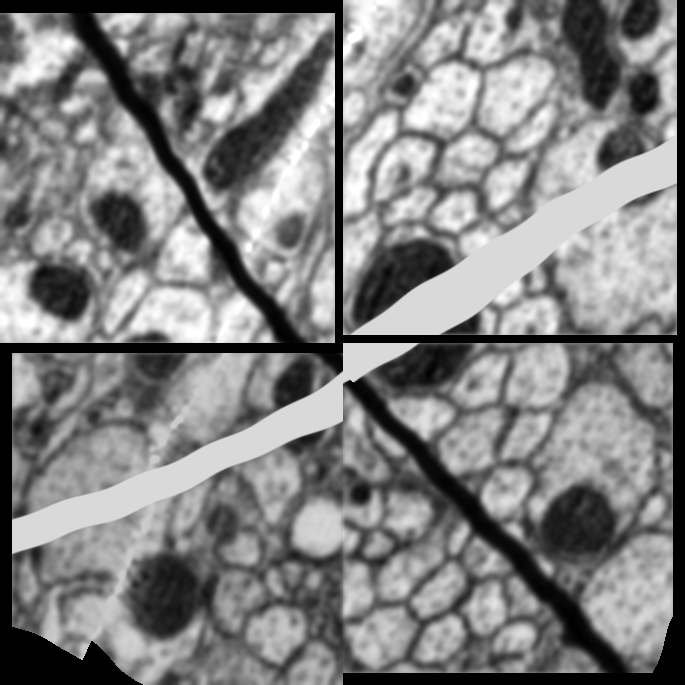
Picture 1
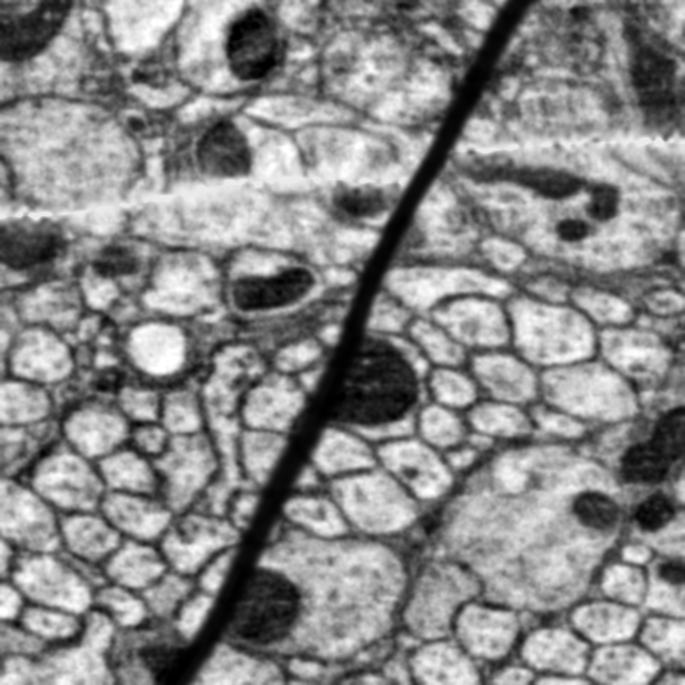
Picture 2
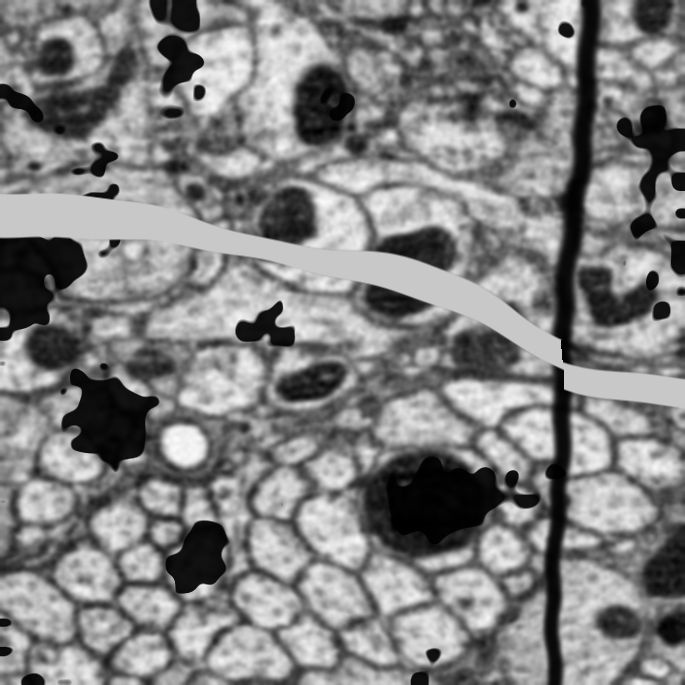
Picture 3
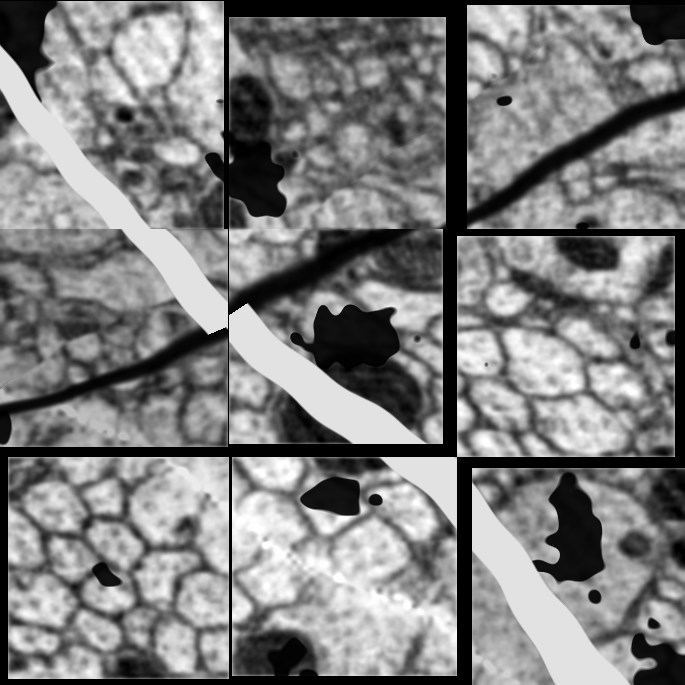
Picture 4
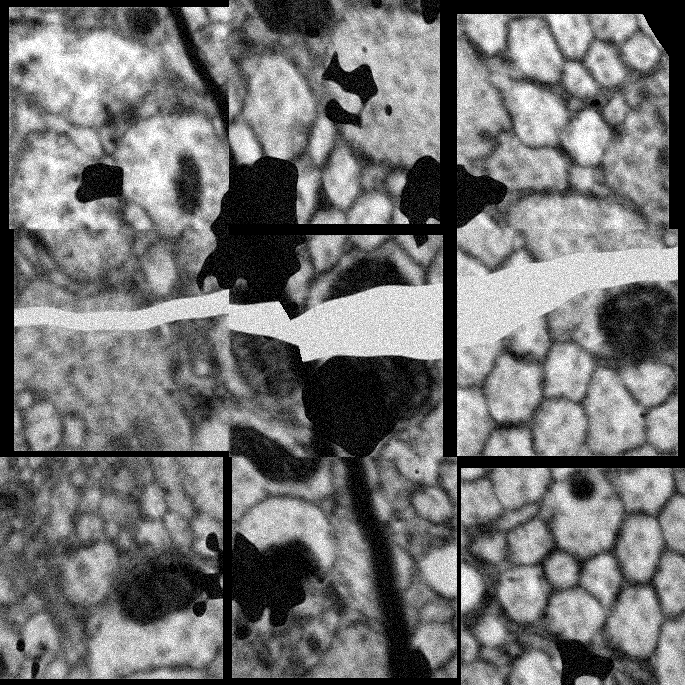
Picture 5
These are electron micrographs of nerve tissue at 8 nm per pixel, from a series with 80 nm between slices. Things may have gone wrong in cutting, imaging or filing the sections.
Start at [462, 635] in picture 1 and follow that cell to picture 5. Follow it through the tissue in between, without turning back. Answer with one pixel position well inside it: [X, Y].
[676, 580]

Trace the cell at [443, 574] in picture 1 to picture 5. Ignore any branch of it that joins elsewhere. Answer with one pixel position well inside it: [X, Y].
[638, 540]

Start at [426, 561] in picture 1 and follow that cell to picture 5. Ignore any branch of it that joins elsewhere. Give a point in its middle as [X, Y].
[601, 576]

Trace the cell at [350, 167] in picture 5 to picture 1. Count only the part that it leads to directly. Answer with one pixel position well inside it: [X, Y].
[502, 182]

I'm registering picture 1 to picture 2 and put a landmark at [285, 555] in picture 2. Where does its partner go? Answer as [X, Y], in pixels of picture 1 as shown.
[546, 482]

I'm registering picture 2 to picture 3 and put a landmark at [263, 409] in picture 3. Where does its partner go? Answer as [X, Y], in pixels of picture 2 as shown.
[233, 314]

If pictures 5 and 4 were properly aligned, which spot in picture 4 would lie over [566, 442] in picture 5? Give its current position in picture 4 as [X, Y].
[209, 546]

